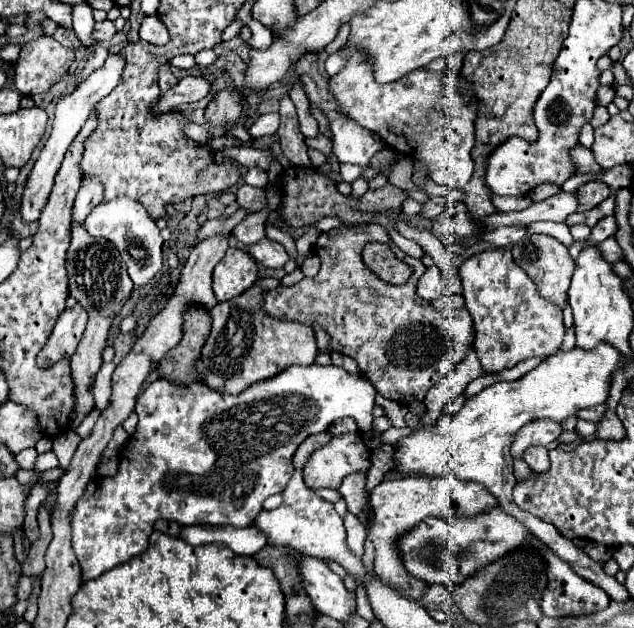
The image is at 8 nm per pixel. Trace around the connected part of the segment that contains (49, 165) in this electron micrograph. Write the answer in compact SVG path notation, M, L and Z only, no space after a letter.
M118 54L108 56L106 62L98 70L94 70L84 82L80 82L80 86L74 92L66 94L56 104L56 114L54 114L56 118L54 118L54 124L52 124L52 134L46 140L46 146L44 146L42 154L38 156L38 160L36 160L36 164L34 164L30 176L28 176L28 184L26 184L26 190L24 190L24 196L22 196L20 214L22 214L24 222L38 220L40 210L44 208L44 204L48 200L48 194L52 190L52 182L54 182L56 170L60 170L60 162L62 162L68 146L72 144L72 140L76 138L76 134L80 132L80 128L84 126L84 122L88 120L92 106L96 106L112 88L116 88L116 84L120 82L120 76L122 76L122 68L124 68L124 60Z

